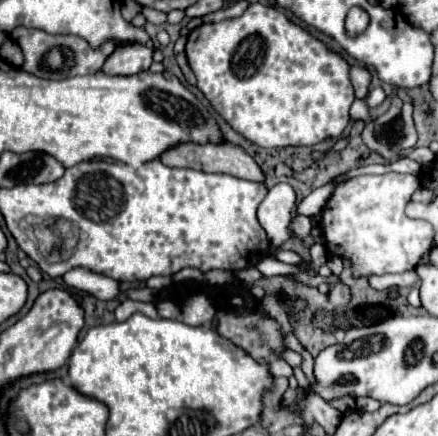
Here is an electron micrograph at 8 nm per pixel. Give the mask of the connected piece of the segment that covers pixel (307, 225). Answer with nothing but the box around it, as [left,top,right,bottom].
[293,214,321,246]

